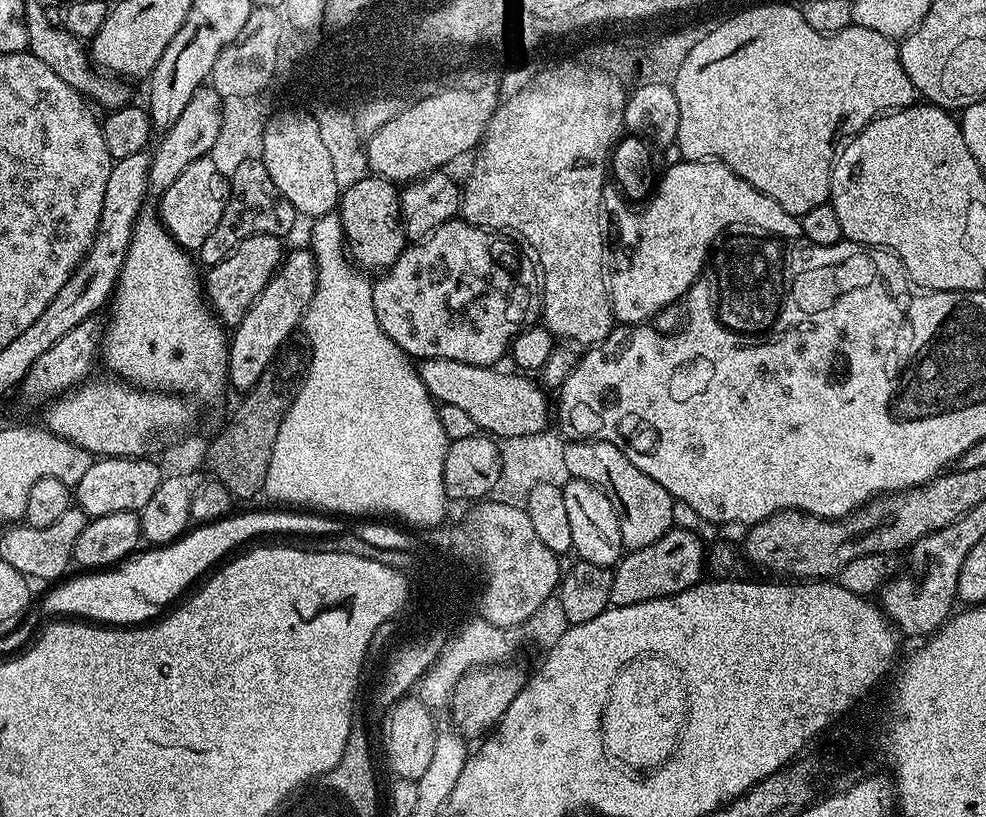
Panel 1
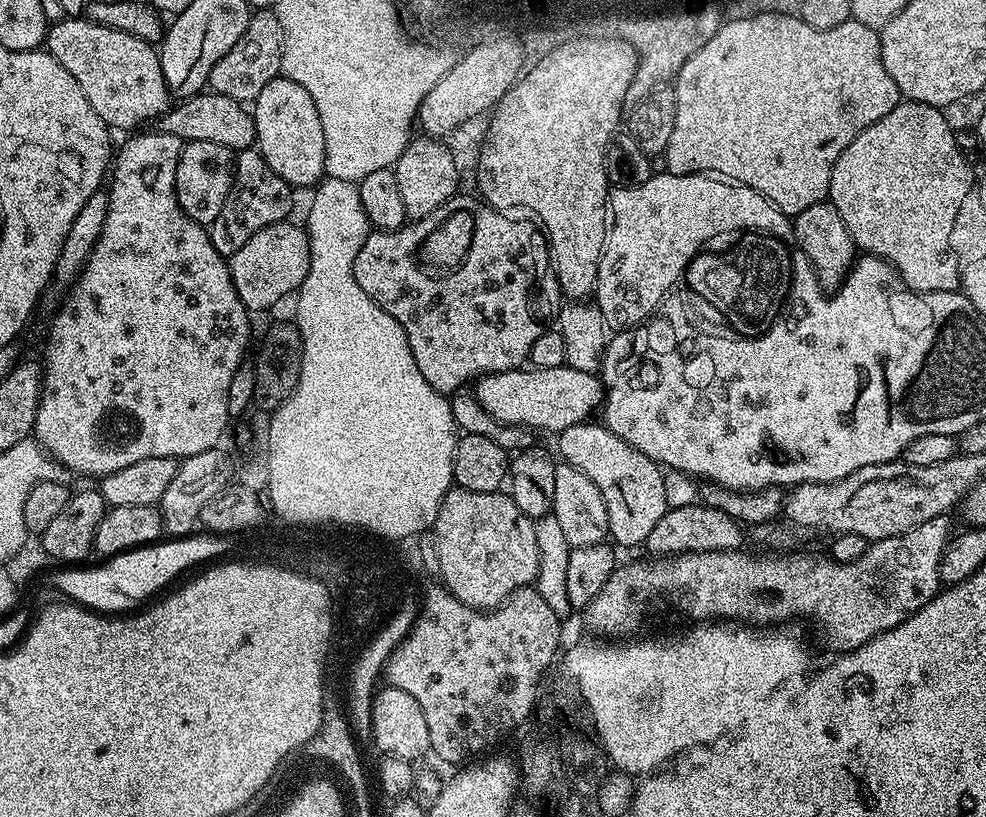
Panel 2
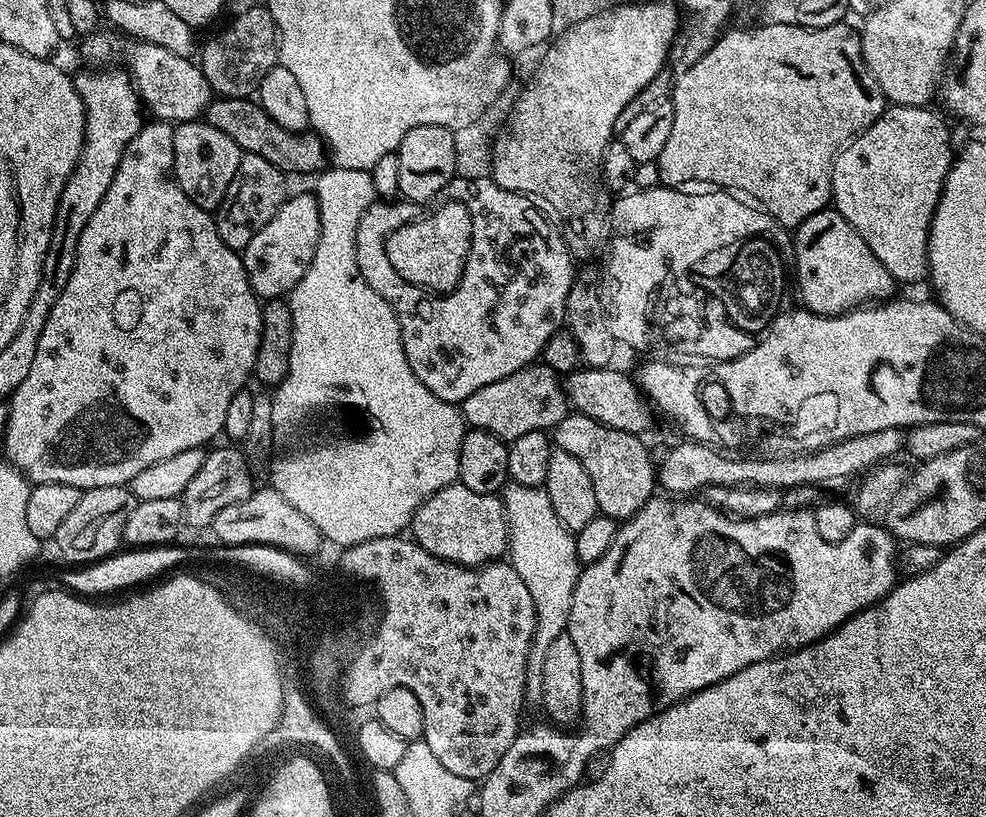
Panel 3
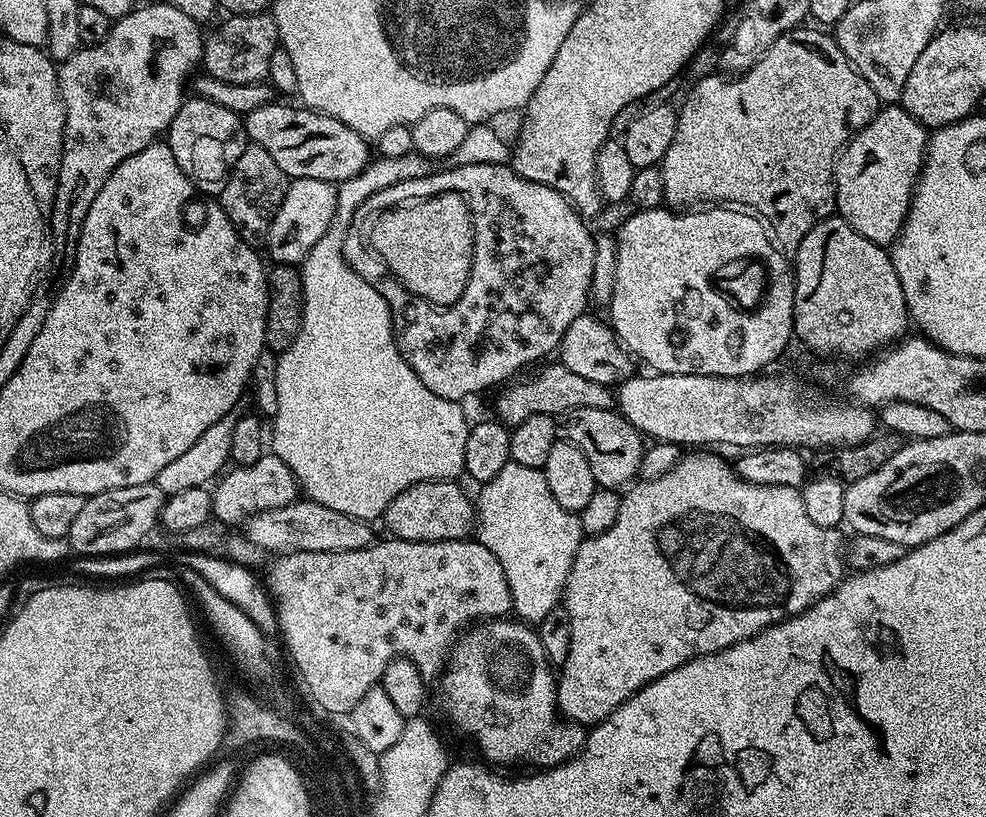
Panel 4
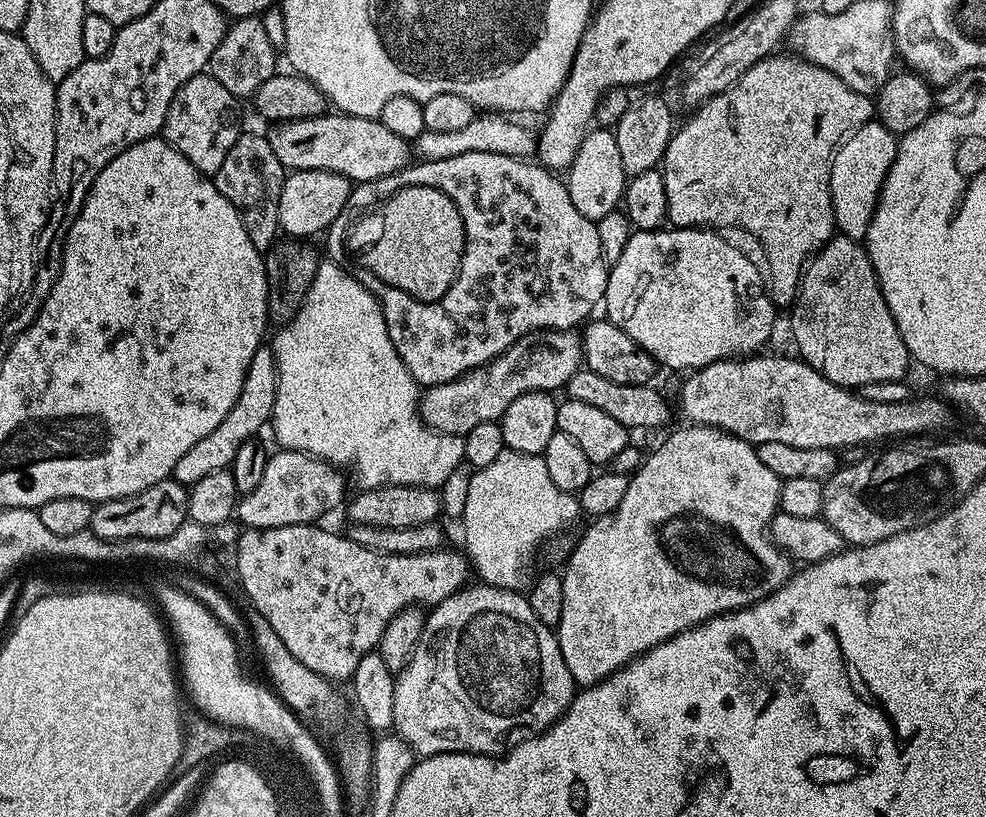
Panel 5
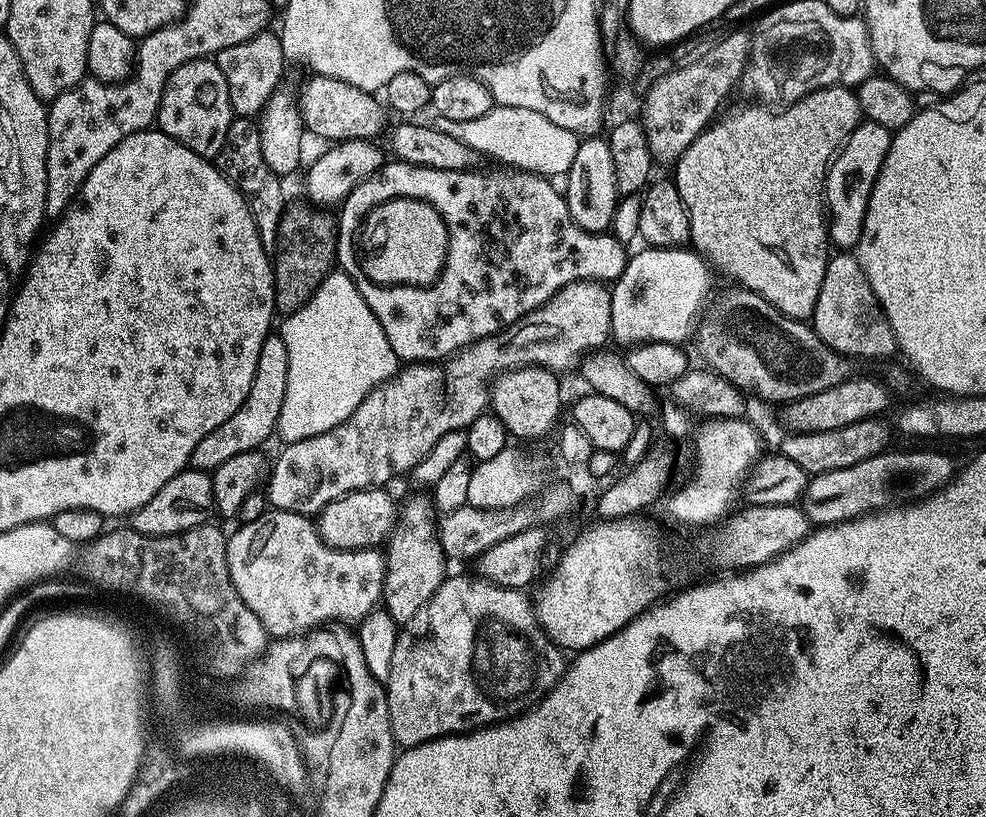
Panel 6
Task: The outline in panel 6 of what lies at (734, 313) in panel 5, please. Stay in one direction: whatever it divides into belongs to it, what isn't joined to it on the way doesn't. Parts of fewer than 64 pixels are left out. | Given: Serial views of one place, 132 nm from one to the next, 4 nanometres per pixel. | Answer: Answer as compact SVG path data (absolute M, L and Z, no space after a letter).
M644 246L641 249L637 256L635 254L629 255L628 265L624 267L620 277L611 285L612 336L615 339L620 339L624 346L635 346L649 342L683 345L684 339L691 332L693 335L697 331L698 321L705 311L704 303L707 302L708 291L712 288L713 269L701 253L688 246L676 248Z

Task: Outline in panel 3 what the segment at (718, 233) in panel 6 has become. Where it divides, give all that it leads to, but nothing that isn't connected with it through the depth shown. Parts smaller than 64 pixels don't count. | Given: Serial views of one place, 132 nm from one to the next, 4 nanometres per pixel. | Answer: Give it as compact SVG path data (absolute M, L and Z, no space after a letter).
M845 22L825 28L803 28L801 24L761 23L761 28L740 28L737 32L725 31L716 41L716 45L703 54L702 58L686 70L686 74L675 77L670 91L674 110L674 127L670 129L670 138L662 146L662 154L655 161L660 171L660 184L664 186L692 186L697 180L700 186L715 186L720 190L731 190L743 194L749 201L755 202L777 220L783 228L794 230L810 214L818 214L829 207L832 199L832 164L840 149L857 134L866 131L877 118L884 113L886 101L884 92L870 74L864 61L860 32Z

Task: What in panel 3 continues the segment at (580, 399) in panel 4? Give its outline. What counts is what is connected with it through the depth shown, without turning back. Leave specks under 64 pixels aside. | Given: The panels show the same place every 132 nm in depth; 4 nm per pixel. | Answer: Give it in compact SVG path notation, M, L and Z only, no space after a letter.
M543 362L529 364L506 378L498 378L498 382L490 382L490 386L482 386L482 390L474 390L458 407L468 428L486 430L505 442L522 438L522 434L554 430L562 418L570 415L561 377Z

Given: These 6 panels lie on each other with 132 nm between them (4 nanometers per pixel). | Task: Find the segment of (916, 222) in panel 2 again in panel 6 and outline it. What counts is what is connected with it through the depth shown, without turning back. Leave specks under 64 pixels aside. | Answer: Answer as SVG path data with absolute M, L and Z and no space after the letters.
M865 119L848 135L848 141L832 157L828 165L828 174L824 177L824 195L826 197L826 216L828 239L837 249L855 249L862 238L862 222L866 218L866 206L874 190L874 182L882 170L886 150L890 150L893 133L878 122Z

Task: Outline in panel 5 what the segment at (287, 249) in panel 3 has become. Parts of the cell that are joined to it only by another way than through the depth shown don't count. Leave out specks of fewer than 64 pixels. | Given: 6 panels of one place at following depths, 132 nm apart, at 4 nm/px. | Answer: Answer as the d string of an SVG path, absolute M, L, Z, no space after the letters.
M326 170L289 171L284 177L282 194L278 198L280 232L288 238L312 238L327 233L328 227L342 214L348 204L354 184L342 174Z

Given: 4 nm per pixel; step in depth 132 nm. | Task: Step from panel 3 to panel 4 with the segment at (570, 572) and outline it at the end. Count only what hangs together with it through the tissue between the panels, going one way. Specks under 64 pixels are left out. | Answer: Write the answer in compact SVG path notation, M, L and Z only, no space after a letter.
M509 461L479 489L476 496L476 538L498 559L510 586L513 613L527 624L538 624L552 609L559 607L570 566L576 560L580 543L584 539L579 515L560 506L546 483L543 469L522 466Z

